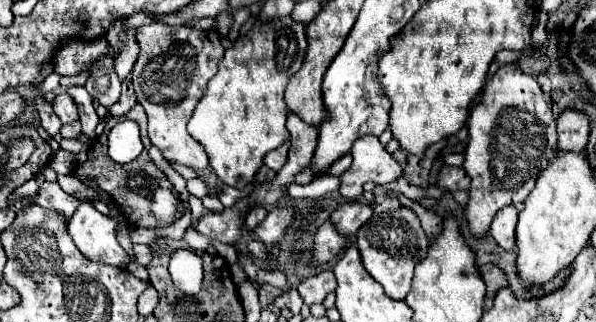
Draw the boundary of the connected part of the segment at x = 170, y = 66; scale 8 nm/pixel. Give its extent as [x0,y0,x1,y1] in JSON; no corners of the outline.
[130,23,224,171]

